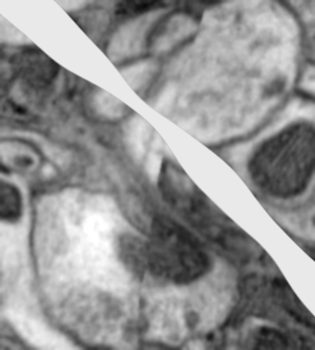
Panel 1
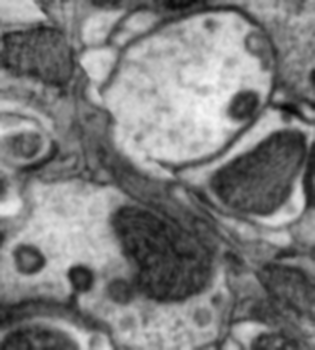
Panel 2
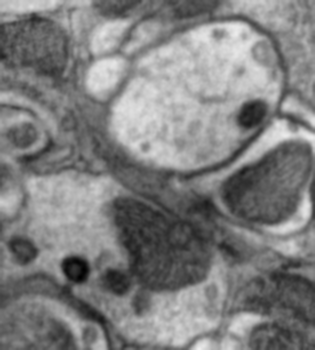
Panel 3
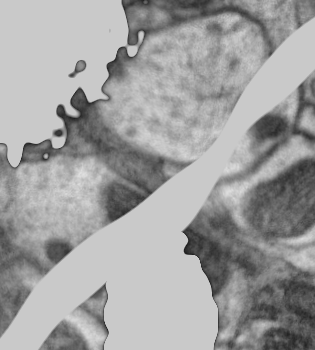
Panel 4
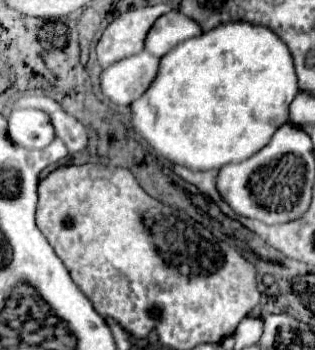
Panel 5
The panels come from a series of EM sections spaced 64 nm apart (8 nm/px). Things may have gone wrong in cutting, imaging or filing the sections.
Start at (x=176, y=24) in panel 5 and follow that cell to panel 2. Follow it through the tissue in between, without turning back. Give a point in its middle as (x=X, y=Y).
(x=139, y=23)

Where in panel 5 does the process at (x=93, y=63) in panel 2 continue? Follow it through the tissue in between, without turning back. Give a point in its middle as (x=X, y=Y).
(x=124, y=82)

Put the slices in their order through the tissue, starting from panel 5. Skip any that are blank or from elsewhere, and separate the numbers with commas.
5, 1, 4, 3, 2

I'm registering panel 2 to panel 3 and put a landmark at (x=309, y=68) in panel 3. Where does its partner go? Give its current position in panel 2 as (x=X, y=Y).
(x=303, y=59)

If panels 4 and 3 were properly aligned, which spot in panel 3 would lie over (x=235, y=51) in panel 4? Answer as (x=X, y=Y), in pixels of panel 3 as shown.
(x=244, y=60)

